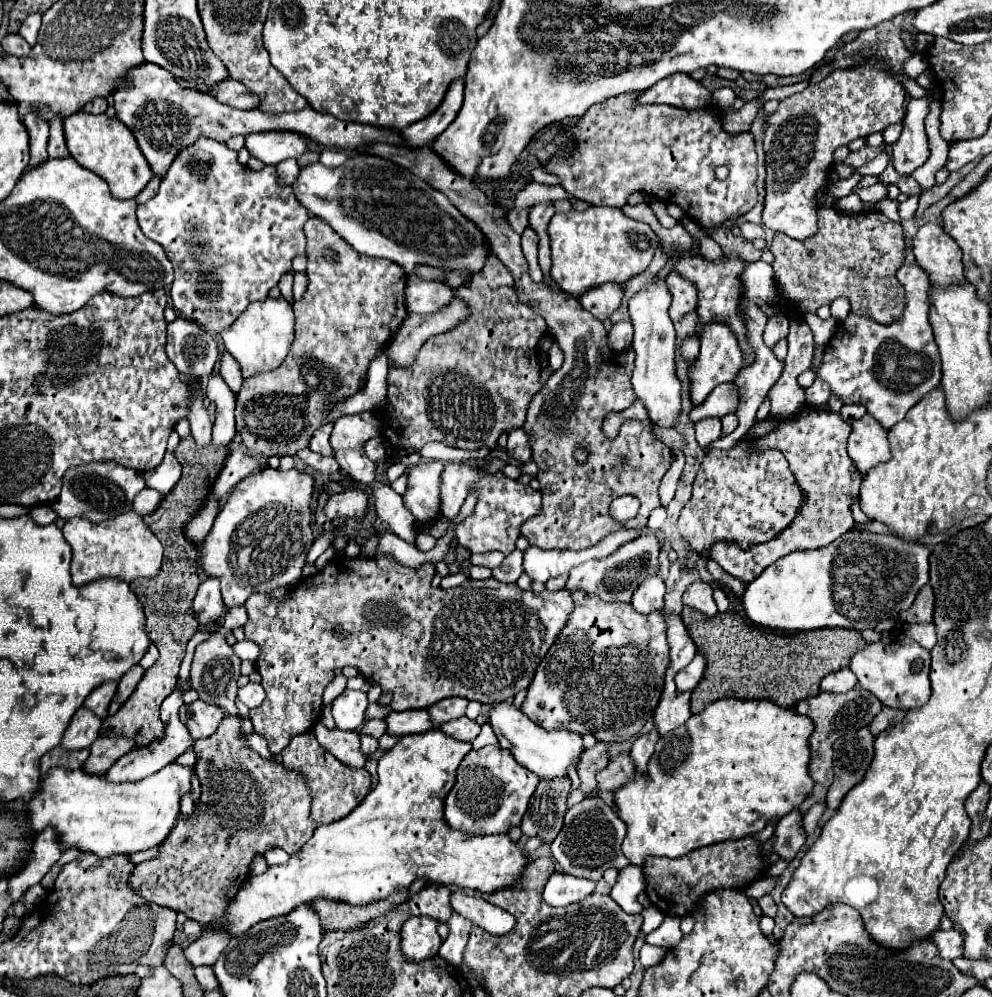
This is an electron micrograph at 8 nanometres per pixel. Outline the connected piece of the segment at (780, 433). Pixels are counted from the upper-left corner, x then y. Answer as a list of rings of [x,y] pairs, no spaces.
[[[805,405],[793,417],[779,419],[769,415],[767,419],[775,423],[775,431],[753,439],[749,451],[755,453],[779,449],[785,455],[805,501],[799,505],[799,513],[795,515],[795,521],[791,521],[791,527],[783,529],[775,539],[751,547],[747,551],[727,541],[717,541],[709,549],[709,557],[729,575],[741,579],[743,583],[749,583],[751,579],[759,577],[759,571],[763,571],[767,565],[787,553],[819,549],[835,541],[839,535],[847,533],[855,523],[851,515],[851,501],[859,497],[859,485],[863,481],[863,475],[859,473],[859,469],[855,469],[855,463],[847,455],[847,437],[851,433],[851,425],[841,417],[841,413],[829,409],[813,409]]]

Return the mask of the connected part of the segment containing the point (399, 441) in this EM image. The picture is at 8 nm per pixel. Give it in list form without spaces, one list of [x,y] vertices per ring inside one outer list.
[[[489,255],[483,271],[475,273],[469,281],[469,285],[463,285],[461,289],[457,289],[457,295],[467,301],[467,305],[471,305],[471,317],[467,319],[467,323],[461,323],[457,325],[453,331],[449,333],[443,333],[443,335],[435,335],[431,337],[429,341],[423,343],[421,351],[417,353],[415,357],[415,363],[409,365],[409,367],[397,367],[389,361],[389,375],[387,375],[387,409],[379,411],[381,415],[381,421],[383,421],[383,437],[389,441],[391,445],[391,457],[399,459],[399,457],[405,457],[409,453],[415,453],[419,451],[425,443],[429,441],[441,441],[445,445],[451,445],[451,447],[459,447],[459,449],[481,449],[481,447],[489,447],[489,449],[495,449],[497,447],[497,439],[499,435],[505,431],[509,433],[511,429],[523,425],[525,421],[525,413],[527,413],[527,407],[533,399],[533,395],[541,389],[541,383],[539,383],[539,373],[541,373],[541,367],[539,367],[539,339],[547,333],[547,325],[543,321],[541,315],[537,315],[529,305],[523,305],[515,293],[515,281],[511,277],[511,271],[505,269],[505,265],[495,257],[495,255]]]

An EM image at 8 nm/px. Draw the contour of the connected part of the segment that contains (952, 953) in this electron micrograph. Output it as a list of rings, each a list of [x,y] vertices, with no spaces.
[[[939,929],[939,931],[933,933],[931,941],[937,945],[937,949],[939,949],[939,953],[941,953],[943,959],[953,961],[953,959],[957,959],[957,957],[963,955],[963,937],[955,929],[951,929],[951,931]]]

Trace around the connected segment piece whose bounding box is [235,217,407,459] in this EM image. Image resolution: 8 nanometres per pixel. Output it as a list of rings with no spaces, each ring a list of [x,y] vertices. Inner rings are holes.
[[[311,217],[303,231],[307,237],[309,285],[303,297],[293,303],[295,341],[291,345],[291,351],[277,369],[245,379],[241,391],[237,393],[237,433],[241,435],[243,445],[249,449],[249,453],[259,459],[269,459],[273,455],[295,457],[299,449],[305,449],[311,433],[327,423],[325,415],[329,413],[333,403],[339,403],[359,391],[359,383],[367,375],[369,363],[393,339],[403,319],[407,317],[403,293],[407,275],[397,263],[387,259],[373,261],[367,255],[357,253],[319,217]],[[325,249],[331,249],[335,253],[335,259],[327,259],[323,255]]]

